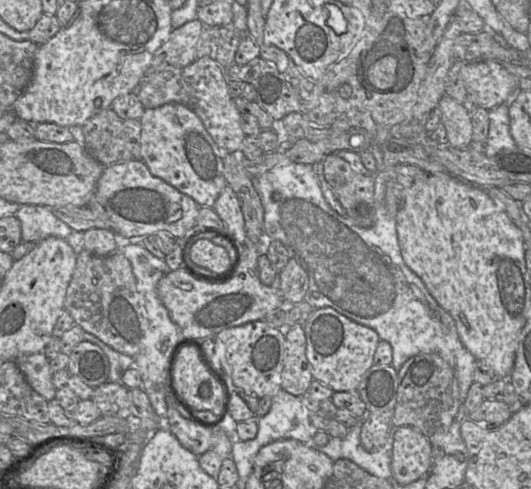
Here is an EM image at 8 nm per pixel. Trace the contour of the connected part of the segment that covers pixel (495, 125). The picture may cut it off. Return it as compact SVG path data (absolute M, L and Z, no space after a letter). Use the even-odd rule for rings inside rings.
M509 103L489 110L489 134L485 155L492 157L515 146L515 140L510 133Z

